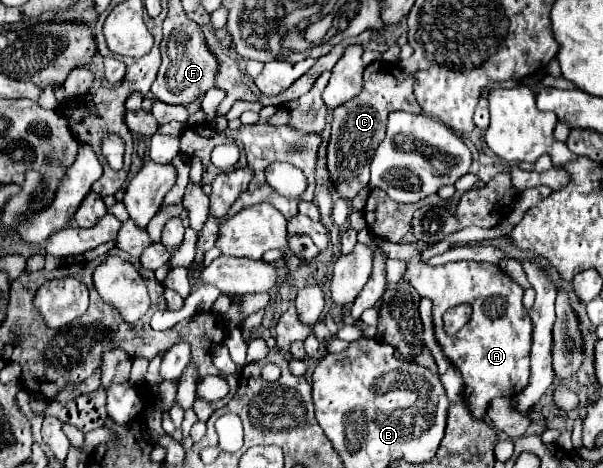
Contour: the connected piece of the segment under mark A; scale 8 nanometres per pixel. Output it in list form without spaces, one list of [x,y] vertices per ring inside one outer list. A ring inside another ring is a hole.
[[[376,239],[390,259],[410,259],[402,279],[406,279],[420,297],[432,299],[434,335],[442,353],[462,373],[466,405],[474,419],[484,419],[486,409],[496,397],[516,397],[524,391],[530,377],[530,335],[532,321],[522,305],[524,289],[514,283],[502,269],[492,263],[456,261],[430,267],[420,261],[418,249],[408,243],[386,243]],[[454,305],[470,305],[472,319],[454,335],[448,337],[442,329],[442,313]]]

